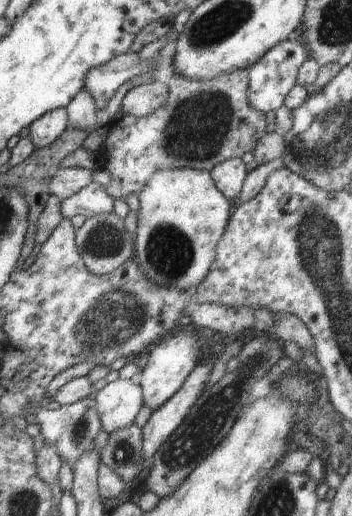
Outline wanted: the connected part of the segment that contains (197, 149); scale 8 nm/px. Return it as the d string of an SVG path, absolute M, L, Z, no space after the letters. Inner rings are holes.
M237 70L232 74L227 74L224 76L219 76L210 80L203 80L202 82L196 82L195 80L190 80L184 78L182 75L177 74L175 71L171 73L169 77L168 86L168 98L164 106L161 106L157 111L154 111L151 115L143 116L136 118L129 114L124 115L119 119L112 119L107 126L111 127L111 131L108 134L106 139L105 147L101 149L105 159L107 159L107 165L105 167L111 172L111 181L108 185L105 186L106 192L109 194L109 197L115 199L126 199L131 193L139 193L144 187L144 183L153 175L154 171L166 170L166 169L179 169L179 168L193 168L198 170L210 170L212 167L215 167L218 163L221 163L225 160L230 160L231 158L241 158L244 153L247 151L253 151L255 149L256 143L259 143L259 140L266 134L265 127L267 125L266 115L261 114L260 111L257 111L247 99L246 93L248 88L248 73L247 70Z

